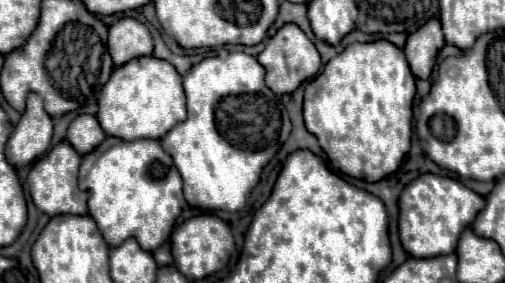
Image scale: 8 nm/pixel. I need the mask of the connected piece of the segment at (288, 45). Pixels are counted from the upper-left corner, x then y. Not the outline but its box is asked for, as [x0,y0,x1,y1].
[257,23,321,95]

